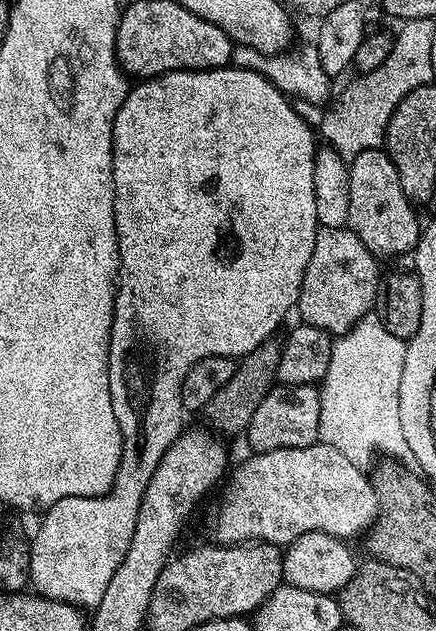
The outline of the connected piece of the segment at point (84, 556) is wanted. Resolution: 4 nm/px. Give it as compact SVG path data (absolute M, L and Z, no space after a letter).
M227 66L224 68L199 68L196 72L165 72L162 76L152 76L149 80L144 80L134 85L127 91L124 102L114 119L114 221L116 222L116 234L118 235L118 282L114 290L114 317L110 327L110 349L108 350L108 390L112 394L112 414L116 414L116 422L120 426L122 435L122 457L120 466L114 475L114 487L105 492L103 496L69 496L60 498L60 502L53 504L51 508L45 509L41 513L42 521L38 524L38 529L34 532L34 540L29 541L30 545L30 584L33 591L39 596L47 596L49 600L59 600L68 602L72 606L83 610L92 610L100 606L100 598L104 598L104 590L108 590L108 582L112 582L112 574L116 574L116 566L124 562L124 554L128 554L128 546L132 542L132 530L136 530L136 514L140 514L140 502L144 498L144 490L148 490L148 482L152 482L152 474L156 471L156 466L160 466L160 458L176 442L176 438L181 436L184 431L182 425L182 416L184 409L182 399L180 398L180 386L184 382L184 374L188 374L188 366L200 362L200 358L212 358L213 356L228 356L231 358L241 358L247 356L256 346L260 346L265 340L271 339L275 335L274 331L282 324L282 319L289 312L295 311L300 294L300 286L304 282L304 270L308 270L308 258L312 258L312 246L316 246L316 234L319 225L316 216L315 195L313 194L313 164L314 153L316 151L315 129L306 125L306 120L293 108L291 101L285 92L281 92L276 85L268 82L260 74L252 70L235 68Z

